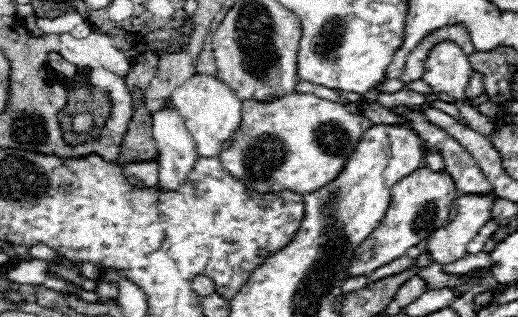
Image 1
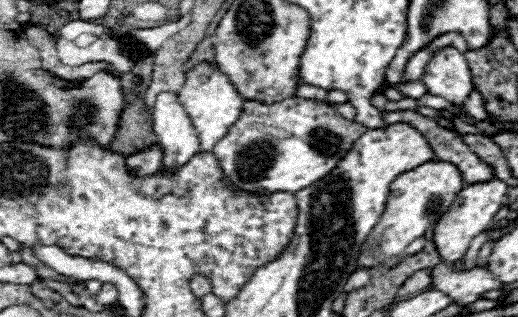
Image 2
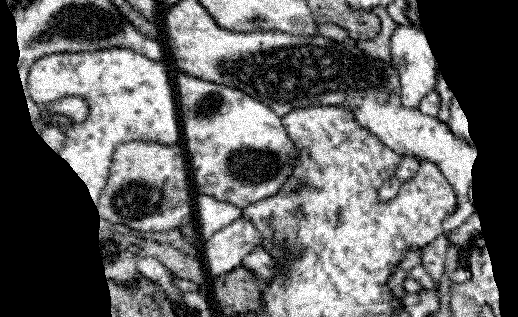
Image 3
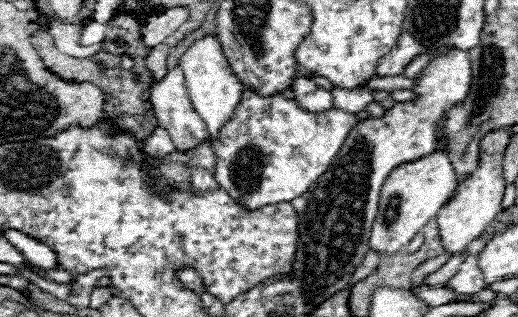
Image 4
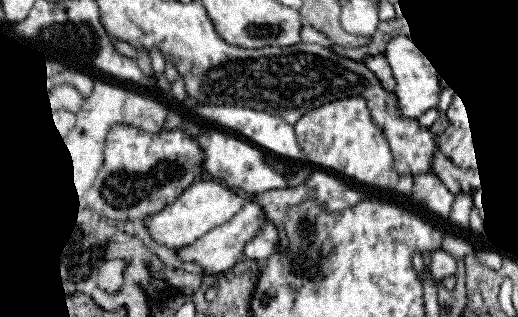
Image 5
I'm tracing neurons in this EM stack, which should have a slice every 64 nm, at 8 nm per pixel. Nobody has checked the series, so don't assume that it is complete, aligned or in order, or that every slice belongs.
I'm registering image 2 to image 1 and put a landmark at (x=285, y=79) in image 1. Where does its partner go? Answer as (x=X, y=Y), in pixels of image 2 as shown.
(x=287, y=83)

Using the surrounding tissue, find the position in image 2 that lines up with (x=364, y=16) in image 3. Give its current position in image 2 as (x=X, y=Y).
(x=370, y=305)

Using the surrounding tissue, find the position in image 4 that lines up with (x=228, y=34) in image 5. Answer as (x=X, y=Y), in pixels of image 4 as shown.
(x=399, y=168)

